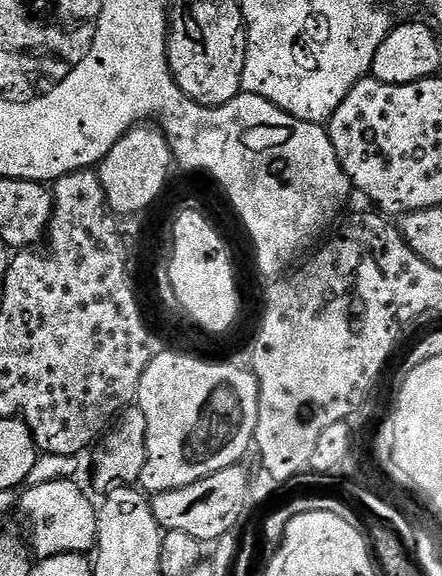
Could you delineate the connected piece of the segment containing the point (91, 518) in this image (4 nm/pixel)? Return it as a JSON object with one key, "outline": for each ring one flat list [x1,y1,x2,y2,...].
{"outline":[[37,482,26,494,19,498,19,510,25,513,29,521,28,545,38,559,50,558,56,554,85,554,92,551,96,545,96,505,89,503,89,498,73,482]]}

